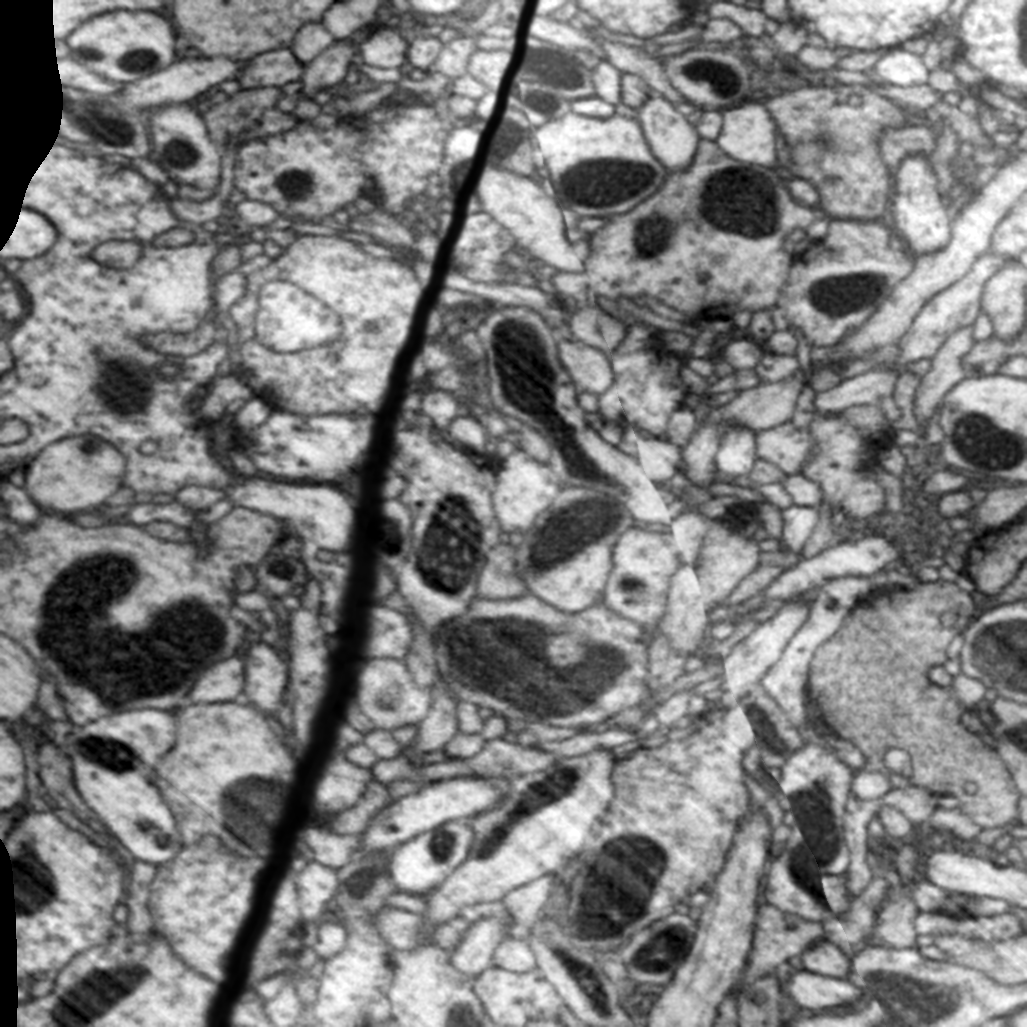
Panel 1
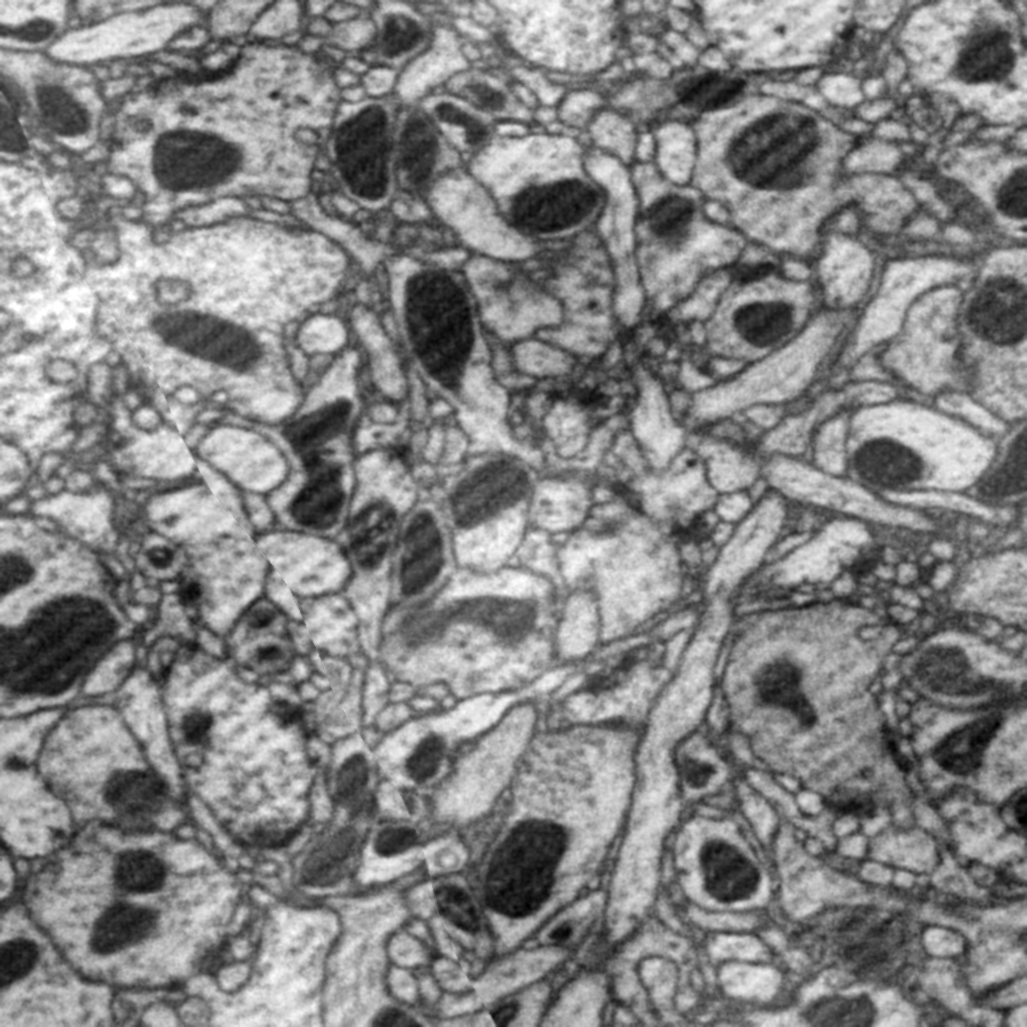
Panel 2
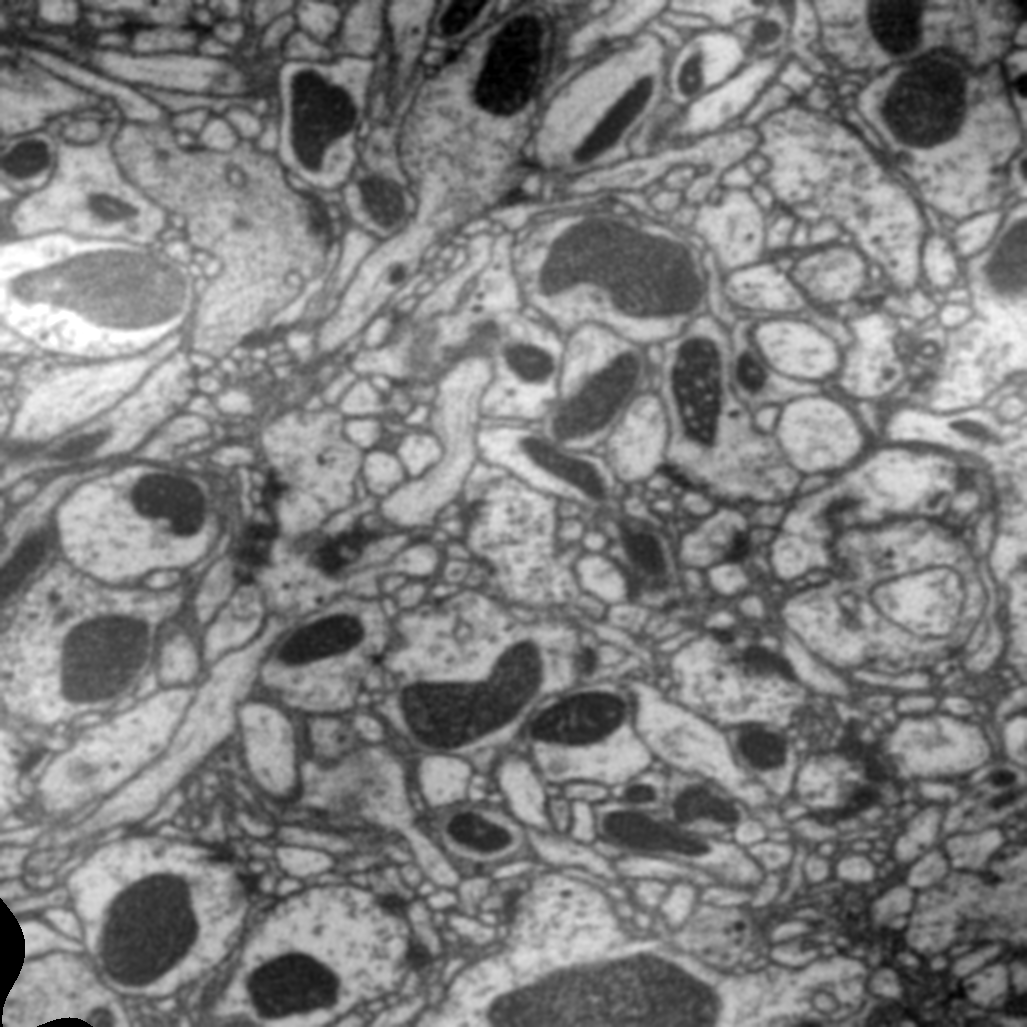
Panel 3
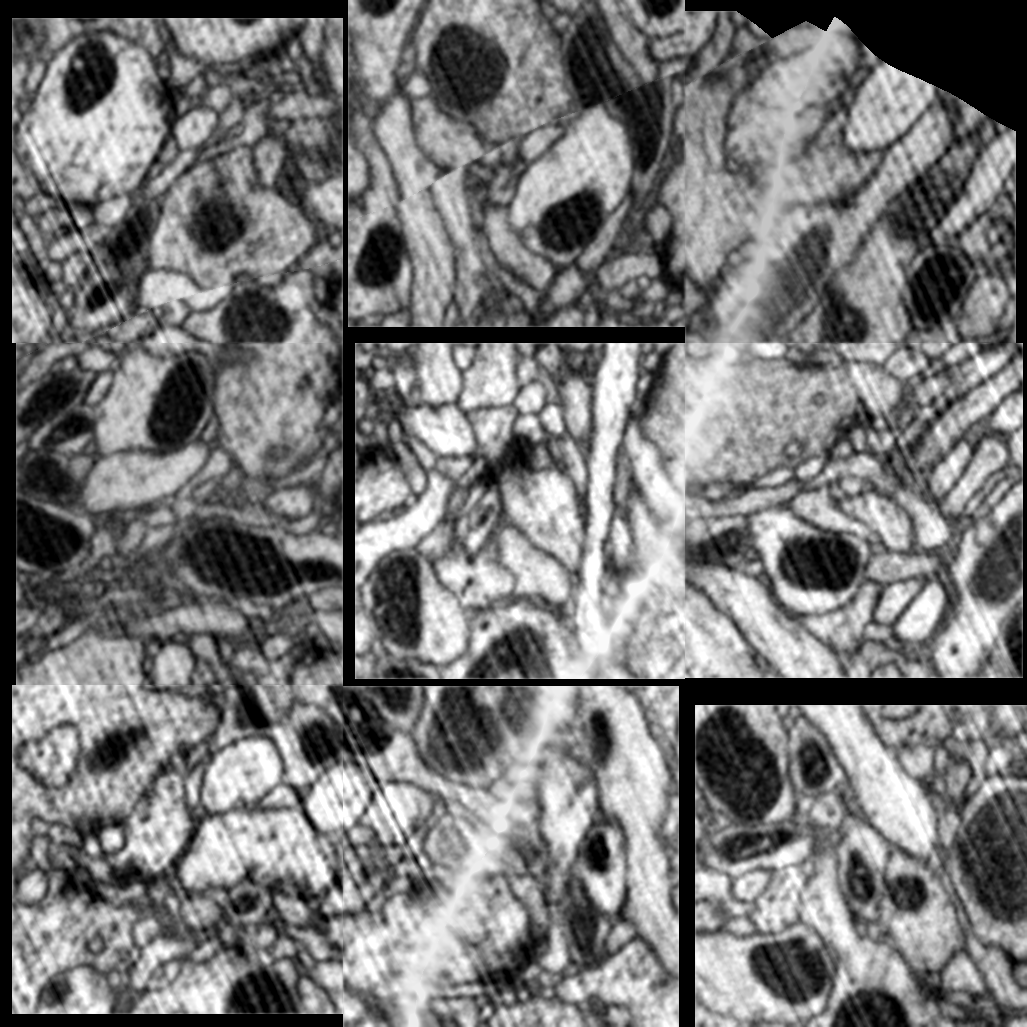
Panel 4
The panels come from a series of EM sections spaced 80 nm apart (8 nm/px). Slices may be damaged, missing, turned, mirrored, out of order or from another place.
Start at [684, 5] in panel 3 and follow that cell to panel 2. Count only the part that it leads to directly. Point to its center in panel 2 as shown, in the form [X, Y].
[403, 950]

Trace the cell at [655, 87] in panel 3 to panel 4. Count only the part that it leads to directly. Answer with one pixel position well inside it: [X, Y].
[786, 977]

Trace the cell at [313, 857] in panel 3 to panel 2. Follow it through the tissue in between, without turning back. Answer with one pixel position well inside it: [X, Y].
[843, 90]

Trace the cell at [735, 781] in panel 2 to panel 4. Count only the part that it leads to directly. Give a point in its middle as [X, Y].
[815, 506]

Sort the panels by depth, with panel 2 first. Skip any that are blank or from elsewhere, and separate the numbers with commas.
2, 4, 1, 3

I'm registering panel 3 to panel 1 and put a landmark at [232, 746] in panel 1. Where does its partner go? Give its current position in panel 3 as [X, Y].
[958, 171]

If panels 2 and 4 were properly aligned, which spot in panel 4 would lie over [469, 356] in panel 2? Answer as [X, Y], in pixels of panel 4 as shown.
[268, 547]

